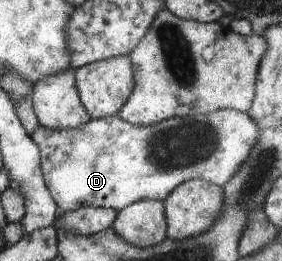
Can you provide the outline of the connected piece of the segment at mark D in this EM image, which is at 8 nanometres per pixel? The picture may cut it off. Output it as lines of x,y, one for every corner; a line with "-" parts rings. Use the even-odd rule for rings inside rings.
223,108
215,112
211,111
209,114
199,114
185,117
174,117
158,124
148,126
138,126
131,122
124,120
121,116
109,116
106,118
99,118
91,120
89,123
82,125
78,128
54,130
45,127
41,124
35,131
30,135
35,143
40,145
40,152
42,157
42,170
46,184
48,185
49,191
51,191
53,199
59,205
61,211
78,210
79,208
96,207
96,208
111,208
115,211
123,211
125,207
135,202
143,200
163,200
167,199
168,195
173,193
173,190
177,186
180,186
186,181
204,179
209,180
209,183
217,184
222,188
230,180
233,179
234,175
237,175
237,170
240,169
241,165
248,159
248,155
254,149
257,141
260,139
260,131
258,130
257,123
253,121
245,112
238,112
231,108

